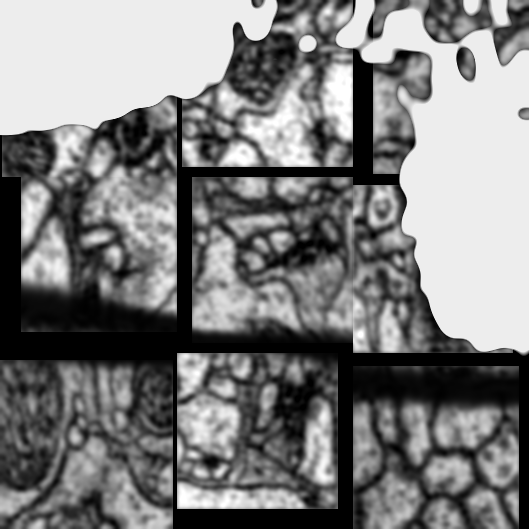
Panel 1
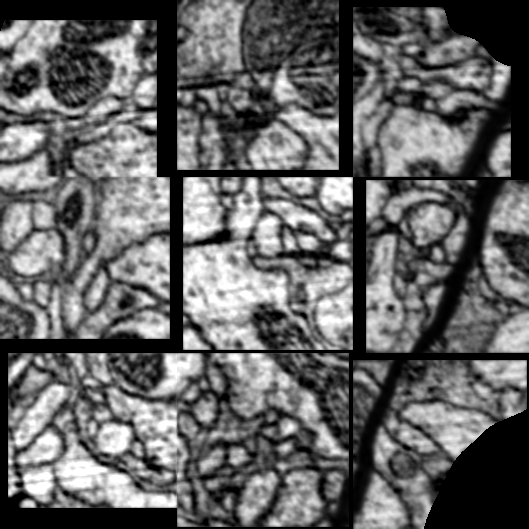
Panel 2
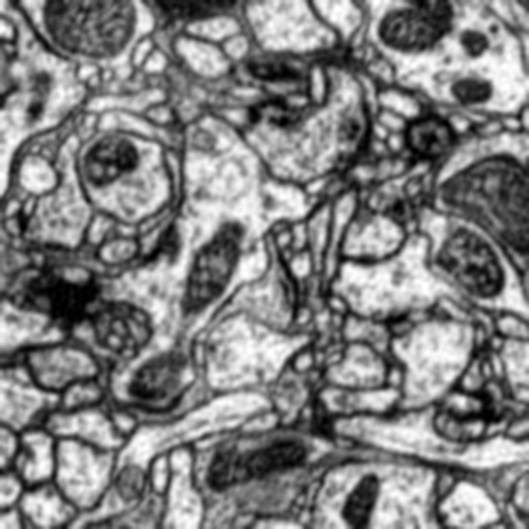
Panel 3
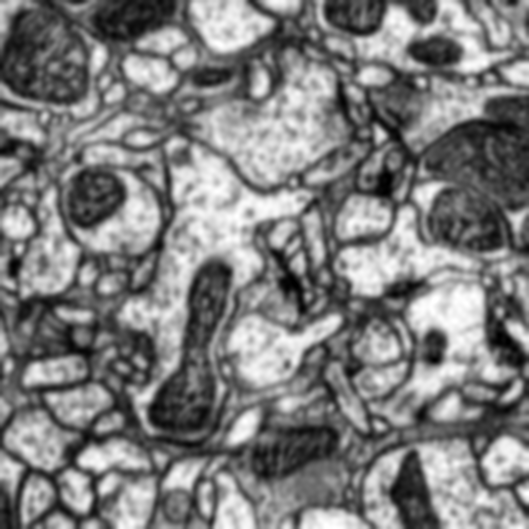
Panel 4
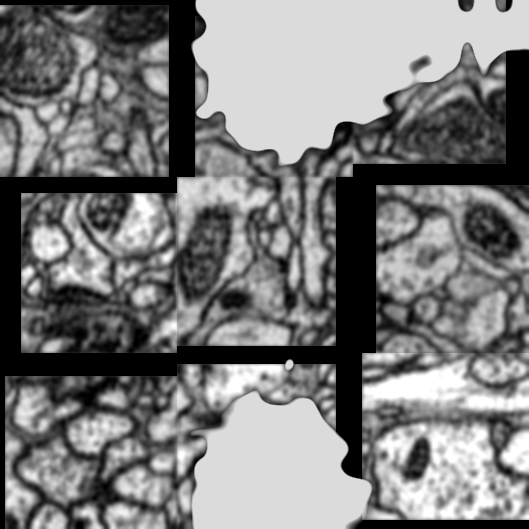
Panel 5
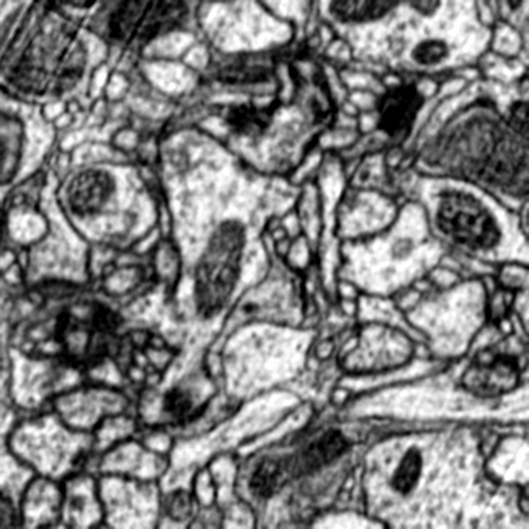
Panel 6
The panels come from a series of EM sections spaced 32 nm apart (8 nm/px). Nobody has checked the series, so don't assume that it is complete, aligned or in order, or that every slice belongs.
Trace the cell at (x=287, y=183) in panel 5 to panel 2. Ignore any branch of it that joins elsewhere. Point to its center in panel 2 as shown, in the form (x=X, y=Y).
(x=297, y=216)

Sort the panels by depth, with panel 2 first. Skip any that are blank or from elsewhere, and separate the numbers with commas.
2, 4, 1, 3, 6, 5

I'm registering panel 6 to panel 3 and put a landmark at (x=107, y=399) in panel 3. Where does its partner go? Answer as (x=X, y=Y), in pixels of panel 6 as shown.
(x=138, y=428)

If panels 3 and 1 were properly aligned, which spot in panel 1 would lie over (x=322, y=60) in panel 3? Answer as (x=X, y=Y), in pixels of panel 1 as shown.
(x=80, y=227)

